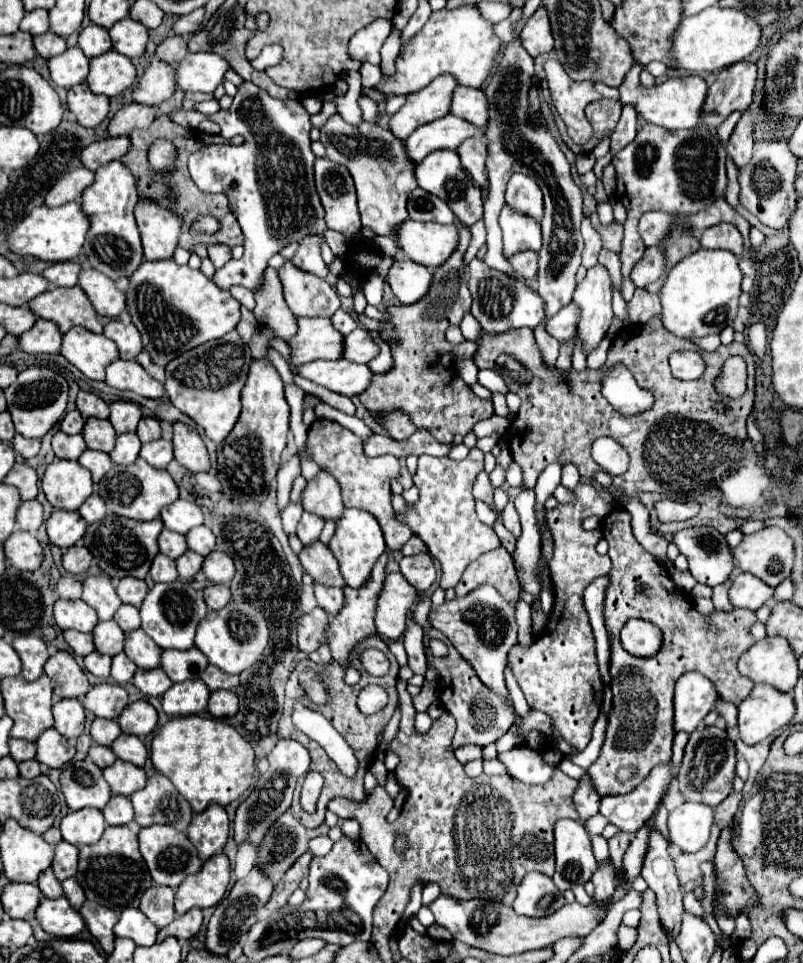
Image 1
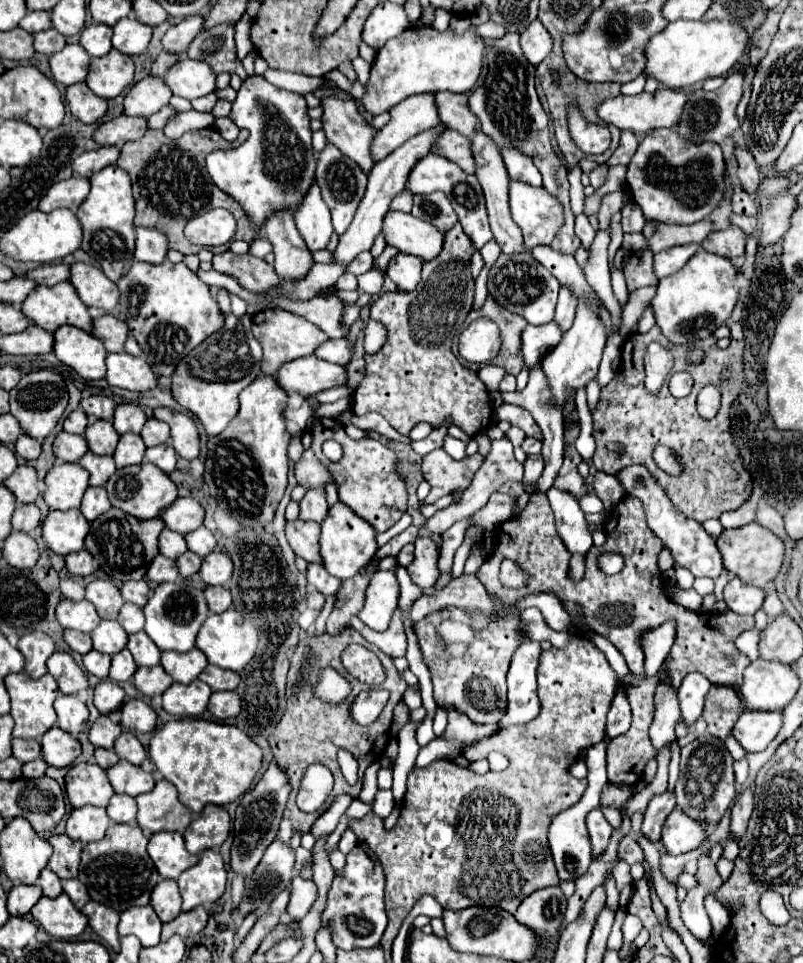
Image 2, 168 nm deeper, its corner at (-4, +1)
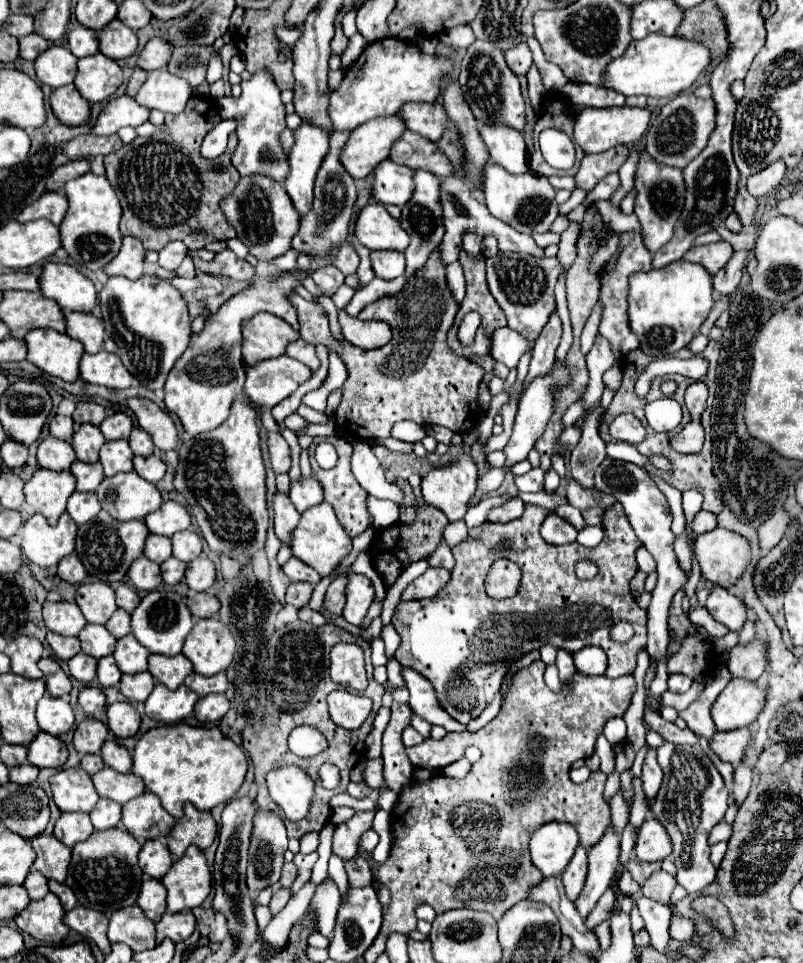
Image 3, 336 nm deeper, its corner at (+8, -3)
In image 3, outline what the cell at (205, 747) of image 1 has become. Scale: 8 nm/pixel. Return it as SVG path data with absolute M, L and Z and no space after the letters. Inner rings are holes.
M170 724L170 726L150 728L136 742L136 748L132 754L132 774L144 780L146 790L156 794L164 810L176 820L182 818L182 806L188 800L198 810L212 810L216 804L232 800L232 796L238 792L240 784L244 782L246 768L248 768L248 762L242 748L236 746L230 738L224 738L218 728L202 728L202 726L188 726L188 724Z

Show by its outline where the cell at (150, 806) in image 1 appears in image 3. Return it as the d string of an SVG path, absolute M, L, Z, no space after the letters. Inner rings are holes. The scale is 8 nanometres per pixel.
M144 792L142 796L122 806L122 824L138 842L164 838L174 822L176 820L166 814L158 796L154 796L152 792Z

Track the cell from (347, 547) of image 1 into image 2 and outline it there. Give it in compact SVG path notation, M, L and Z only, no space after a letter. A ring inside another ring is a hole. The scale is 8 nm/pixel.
M338 502L334 508L330 508L328 518L322 522L320 552L322 552L324 568L332 576L336 576L340 580L356 576L374 558L376 548L378 548L378 544L376 544L376 530L364 518L360 518L356 512L352 512L342 502Z

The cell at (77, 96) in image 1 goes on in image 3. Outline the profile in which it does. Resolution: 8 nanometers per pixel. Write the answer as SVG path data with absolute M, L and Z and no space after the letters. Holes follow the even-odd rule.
M74 84L60 86L50 96L54 116L66 126L80 126L90 118L90 102L84 100Z

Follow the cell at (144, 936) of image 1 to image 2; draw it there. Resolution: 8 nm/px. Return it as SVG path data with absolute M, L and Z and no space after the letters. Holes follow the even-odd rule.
M134 906L120 914L118 932L120 936L138 936L142 946L156 946L160 942L160 926L162 922L152 910L152 906Z

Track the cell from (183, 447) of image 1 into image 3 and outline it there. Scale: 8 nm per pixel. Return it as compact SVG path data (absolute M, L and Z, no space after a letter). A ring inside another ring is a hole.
M128 398L126 406L134 412L138 426L146 430L154 446L162 452L178 446L178 434L172 418L158 408L156 402L148 398Z

